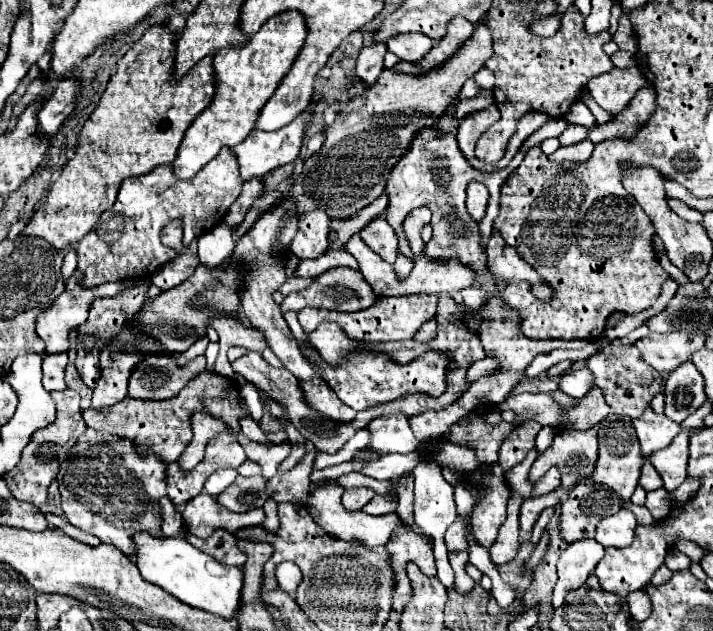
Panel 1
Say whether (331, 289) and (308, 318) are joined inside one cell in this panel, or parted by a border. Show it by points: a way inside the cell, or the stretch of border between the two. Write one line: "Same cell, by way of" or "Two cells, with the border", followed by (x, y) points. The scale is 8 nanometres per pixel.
Two cells, with the border (297, 313), (307, 307), (337, 310), (338, 312), (345, 313), (359, 312), (373, 306), (378, 299)

